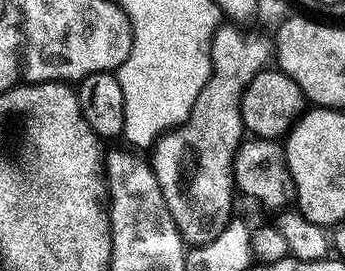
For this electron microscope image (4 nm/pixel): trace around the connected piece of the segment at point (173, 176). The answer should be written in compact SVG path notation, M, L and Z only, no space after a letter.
M220 25L216 29L211 38L211 76L205 81L205 89L197 93L191 116L159 136L149 151L157 185L161 185L165 205L173 213L183 242L196 247L213 241L233 219L231 202L237 196L235 152L245 138L241 97L249 81L268 66L273 55L268 40L266 43L263 39L250 39L238 30L242 31L235 25Z

